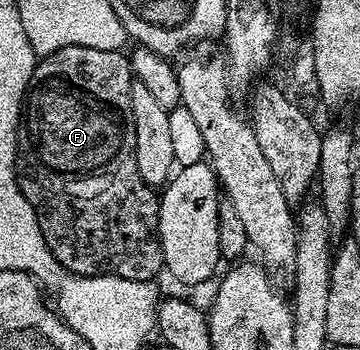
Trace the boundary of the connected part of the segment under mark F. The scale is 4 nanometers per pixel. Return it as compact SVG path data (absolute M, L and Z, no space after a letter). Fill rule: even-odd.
M78 45L63 47L62 49L55 50L54 53L42 56L40 60L38 60L37 66L33 68L33 77L29 80L29 91L25 95L23 116L20 125L17 126L17 185L23 191L27 203L31 203L31 207L39 219L39 227L43 231L43 239L47 243L51 255L55 255L57 262L59 262L69 273L74 273L80 277L122 277L123 279L131 279L132 281L152 282L154 280L153 276L159 271L162 272L165 264L163 251L161 250L161 237L157 234L159 231L159 207L161 206L159 193L154 186L148 185L139 175L139 167L137 166L137 160L135 159L135 123L133 122L133 116L131 115L131 95L129 94L134 80L135 78L131 68L130 58L126 56L122 50L112 49L111 51L99 51L95 47L79 47Z

